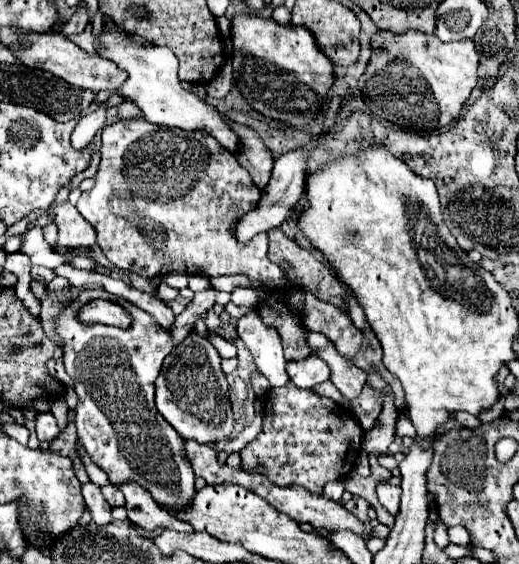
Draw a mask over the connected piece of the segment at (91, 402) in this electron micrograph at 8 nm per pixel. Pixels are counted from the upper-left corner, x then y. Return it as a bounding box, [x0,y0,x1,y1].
[55,289,195,509]

